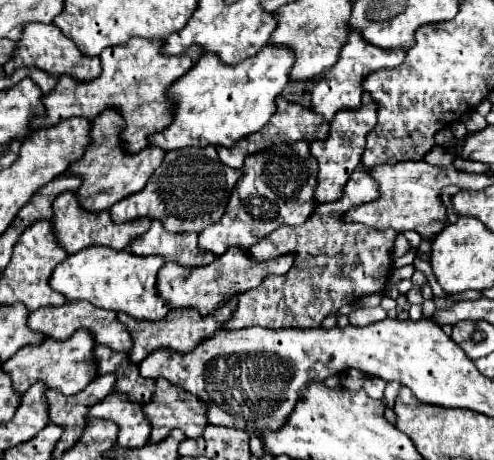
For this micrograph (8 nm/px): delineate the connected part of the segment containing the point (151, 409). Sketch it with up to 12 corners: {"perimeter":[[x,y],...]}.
{"perimeter":[[158,378],[142,406],[150,444],[180,428],[202,434],[204,402]]}

